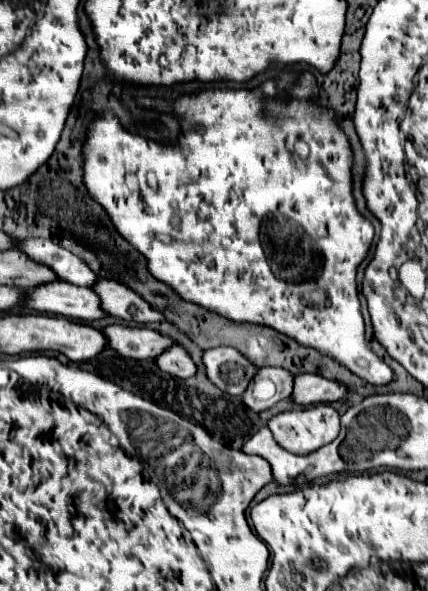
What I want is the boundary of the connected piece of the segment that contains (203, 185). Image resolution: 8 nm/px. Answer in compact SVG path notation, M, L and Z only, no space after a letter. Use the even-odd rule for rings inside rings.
M306 71L306 73L300 75L300 85L296 85L292 89L292 101L290 103L264 101L264 97L276 95L276 87L274 87L272 81L264 83L262 87L258 87L254 91L230 91L230 89L226 89L226 91L220 91L220 89L200 91L192 97L184 97L184 99L178 99L174 103L154 101L154 99L138 99L138 103L144 105L144 107L154 107L158 113L170 111L180 119L180 123L184 125L184 133L178 137L176 143L148 141L142 135L128 133L120 127L118 119L110 111L104 111L102 115L98 115L90 123L88 139L86 139L86 145L84 145L84 159L86 159L84 183L90 191L90 195L106 209L106 213L110 215L116 231L148 259L150 273L156 279L160 279L162 283L168 283L180 297L184 297L192 303L200 303L202 307L212 309L212 311L216 311L216 313L220 313L220 315L224 315L232 321L268 325L268 327L272 327L272 329L276 329L276 331L280 331L288 337L294 337L296 341L300 341L308 347L316 347L322 355L336 357L336 361L340 361L342 365L352 369L354 375L370 381L372 385L388 385L394 379L394 371L366 347L364 321L362 321L362 315L360 315L360 299L358 299L358 293L356 293L356 267L362 263L362 259L368 253L368 247L374 239L374 227L354 207L352 187L350 187L350 183L352 183L352 175L350 175L352 149L350 149L350 143L348 143L346 135L342 133L342 129L338 127L334 113L328 111L328 109L322 109L322 107L318 107L310 101L310 97L316 95L316 93L318 93L316 81L314 81L312 73ZM296 141L308 143L310 155L306 159L298 157L298 153L294 151ZM148 173L154 173L156 179L158 179L156 191L150 189L150 185L146 183Z

